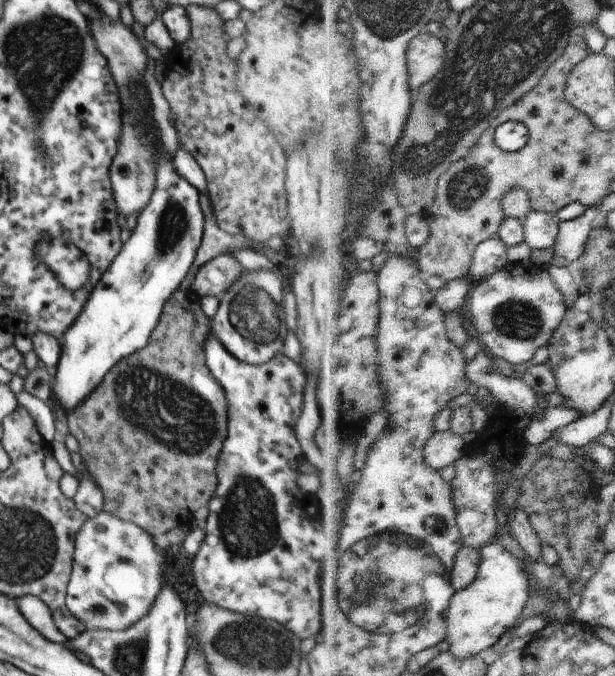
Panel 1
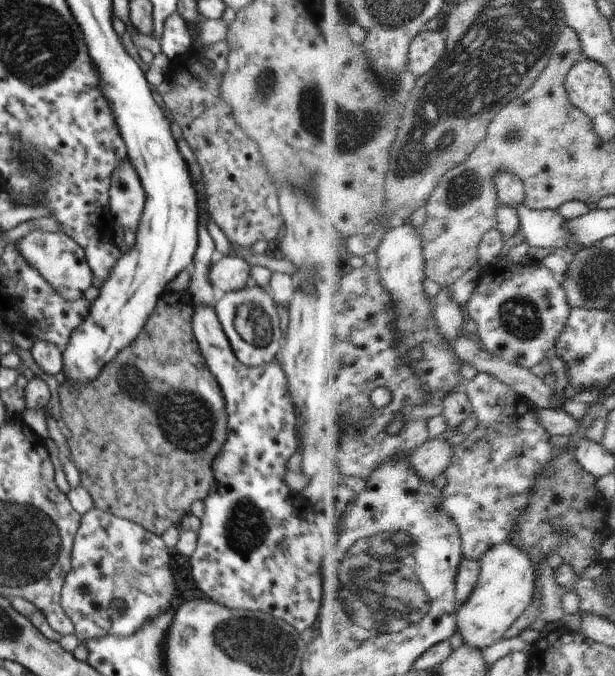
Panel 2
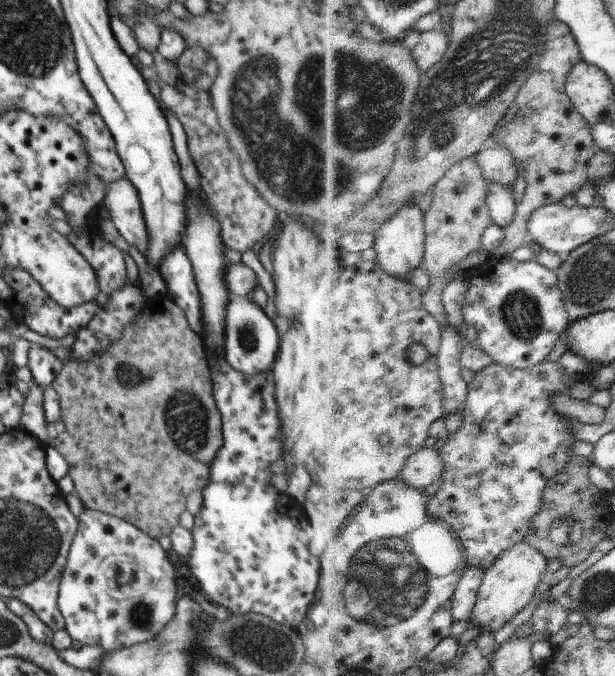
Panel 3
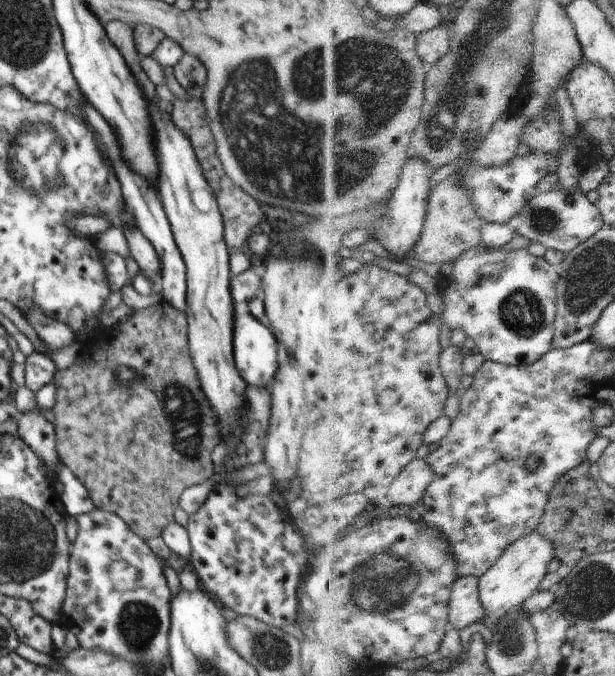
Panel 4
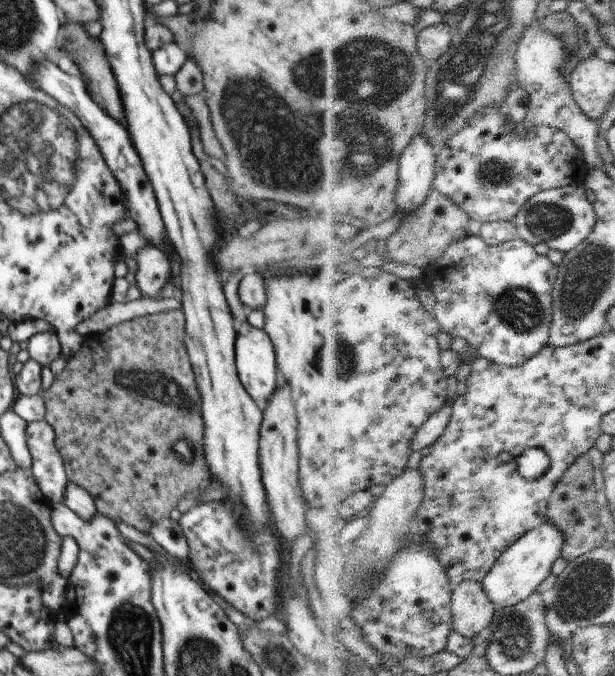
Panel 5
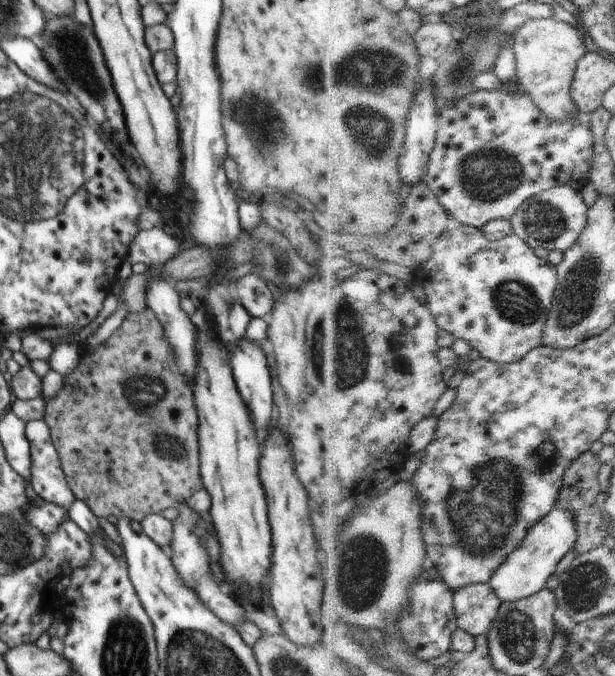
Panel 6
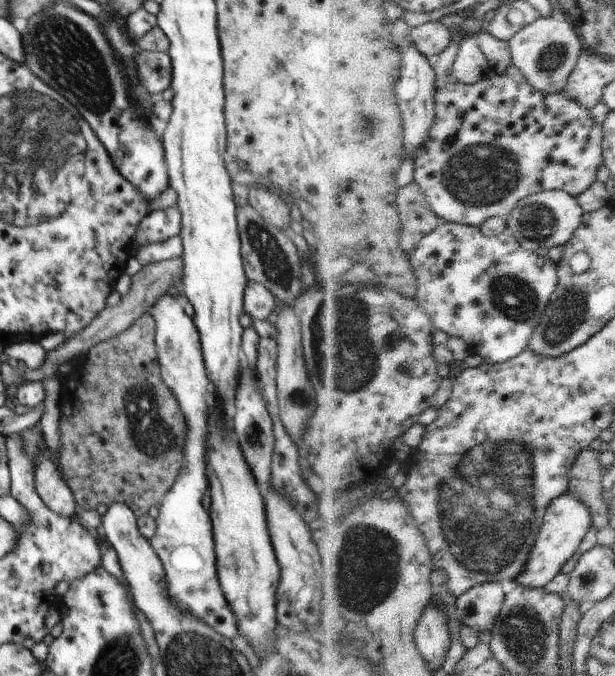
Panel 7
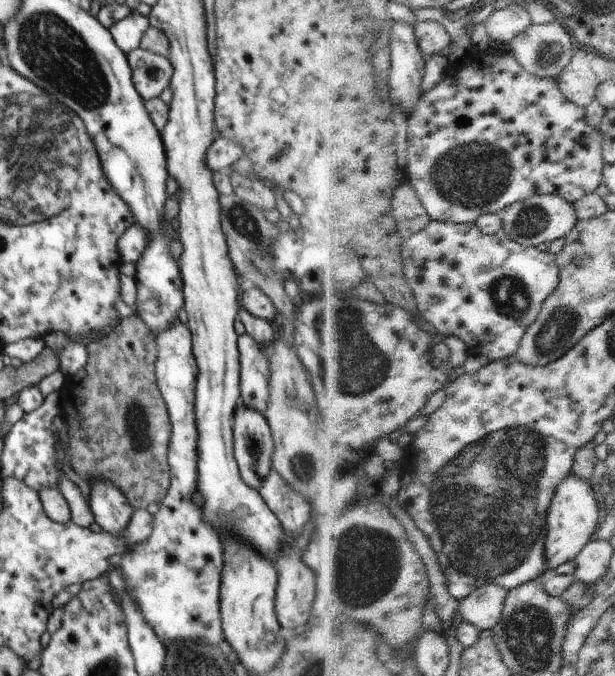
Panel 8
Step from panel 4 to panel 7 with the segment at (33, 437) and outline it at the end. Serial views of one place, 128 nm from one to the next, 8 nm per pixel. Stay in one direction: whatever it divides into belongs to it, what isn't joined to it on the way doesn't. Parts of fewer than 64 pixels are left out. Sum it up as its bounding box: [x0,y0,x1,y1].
[33,448,79,518]

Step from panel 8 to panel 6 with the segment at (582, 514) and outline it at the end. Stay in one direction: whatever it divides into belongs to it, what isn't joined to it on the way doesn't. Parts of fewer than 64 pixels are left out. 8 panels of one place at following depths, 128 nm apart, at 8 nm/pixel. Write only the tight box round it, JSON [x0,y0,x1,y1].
[490,507,580,602]

